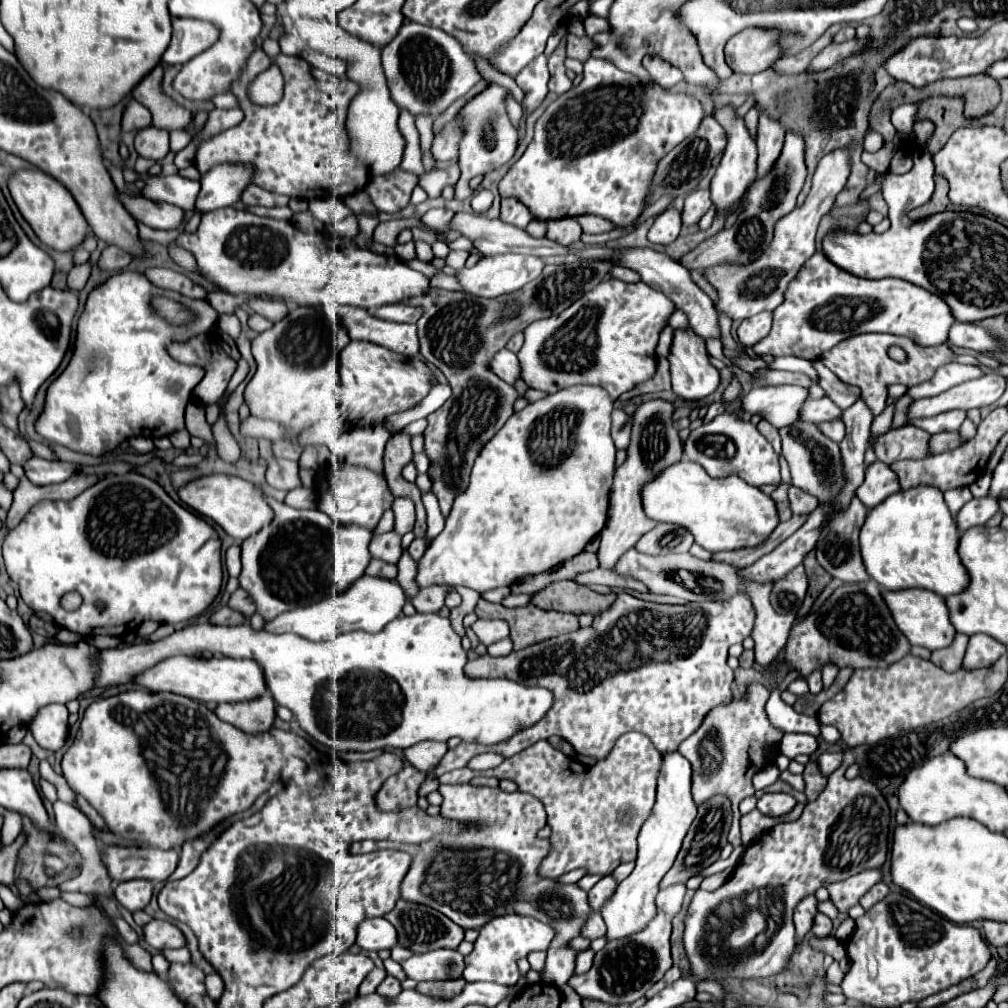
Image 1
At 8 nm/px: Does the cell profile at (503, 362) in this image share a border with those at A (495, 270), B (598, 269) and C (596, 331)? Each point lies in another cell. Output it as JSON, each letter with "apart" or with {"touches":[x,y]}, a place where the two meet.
{"A":"apart","B":{"touches":[494,372]},"C":{"touches":[519,365]}}

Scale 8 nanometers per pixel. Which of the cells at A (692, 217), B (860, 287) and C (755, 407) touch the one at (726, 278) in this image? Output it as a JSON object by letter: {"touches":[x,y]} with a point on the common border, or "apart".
{"A":"apart","B":{"touches":[792,279]},"C":"apart"}

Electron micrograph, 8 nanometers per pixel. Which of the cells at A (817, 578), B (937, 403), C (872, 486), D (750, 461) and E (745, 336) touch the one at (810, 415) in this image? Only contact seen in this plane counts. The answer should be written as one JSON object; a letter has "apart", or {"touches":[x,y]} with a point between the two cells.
{"A":"apart","B":"apart","C":"apart","D":"apart","E":"apart"}

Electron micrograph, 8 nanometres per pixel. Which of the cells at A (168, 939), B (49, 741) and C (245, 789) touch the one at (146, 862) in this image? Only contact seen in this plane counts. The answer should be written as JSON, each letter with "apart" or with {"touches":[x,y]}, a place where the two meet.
{"A":"apart","B":"apart","C":{"touches":[161,848]}}

